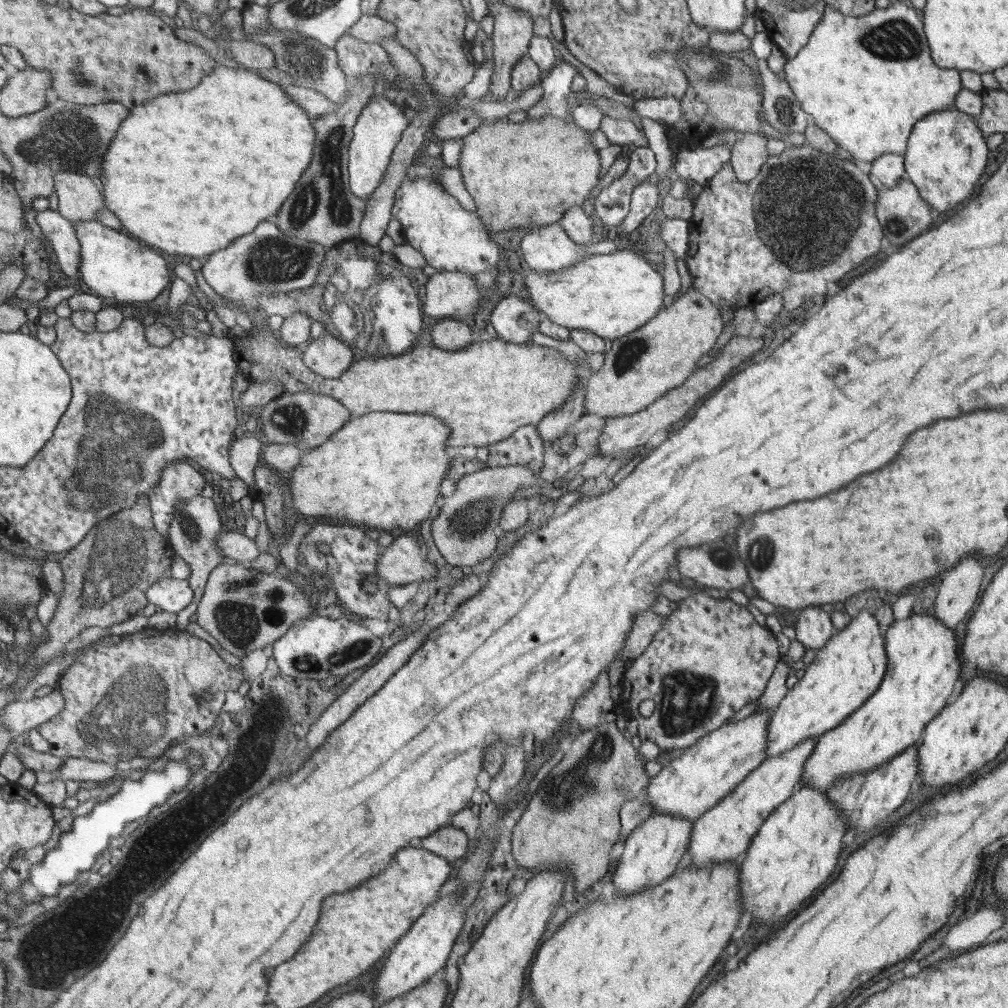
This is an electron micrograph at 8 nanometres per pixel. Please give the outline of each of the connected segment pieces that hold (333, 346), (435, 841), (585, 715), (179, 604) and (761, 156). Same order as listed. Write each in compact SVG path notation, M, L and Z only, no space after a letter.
M327 333L314 340L303 352L307 368L325 379L338 378L358 356L355 347Z
M448 826L423 838L418 846L435 852L446 860L456 860L465 856L469 843L471 842L463 829Z
M601 672L595 680L595 686L577 700L572 717L580 728L592 729L601 722L616 722L617 703L611 695L612 684L607 672Z
M166 577L152 585L145 595L148 603L177 614L193 602L195 594L187 580Z
M742 133L731 146L731 164L737 179L750 182L760 172L769 159L766 149L767 138L758 133Z

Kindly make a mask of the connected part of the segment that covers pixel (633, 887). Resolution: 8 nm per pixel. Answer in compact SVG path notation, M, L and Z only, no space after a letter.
M654 811L625 839L624 851L617 860L616 871L611 880L615 886L615 894L635 894L670 879L674 875L674 870L683 863L684 856L689 850L692 832L691 820Z

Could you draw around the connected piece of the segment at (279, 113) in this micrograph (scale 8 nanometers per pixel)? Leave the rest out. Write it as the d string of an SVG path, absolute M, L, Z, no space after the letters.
M221 65L206 76L196 88L158 95L157 98L146 100L142 107L130 109L129 116L124 120L122 127L119 128L111 142L109 150L103 156L101 178L98 178L96 182L105 196L107 208L120 219L121 230L128 236L140 239L169 255L184 255L203 261L214 252L228 249L228 246L236 239L250 234L260 222L274 216L282 208L282 202L292 194L298 178L304 174L304 170L312 162L314 138L316 138L316 132L312 127L312 119L306 116L306 112L298 104L294 104L294 100L286 91L283 91L282 86L268 81L255 70L242 66L231 68Z

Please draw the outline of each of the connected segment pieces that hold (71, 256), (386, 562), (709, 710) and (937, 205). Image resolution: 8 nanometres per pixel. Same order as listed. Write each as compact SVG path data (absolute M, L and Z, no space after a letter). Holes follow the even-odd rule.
M50 209L40 211L36 220L44 235L52 242L52 248L63 273L68 277L79 276L81 242L72 222L66 220L58 210Z
M400 535L381 552L375 576L381 584L388 582L394 586L434 581L436 574L436 564L426 558L426 548L419 535Z
M701 593L690 595L678 603L678 610L666 616L663 630L655 634L640 656L634 658L634 663L625 670L621 681L625 700L628 701L628 712L634 720L638 720L639 737L642 741L652 740L661 752L696 744L698 739L721 728L746 704L754 702L765 692L768 678L777 668L780 658L776 638L754 620L744 605L738 606L729 598L714 599ZM648 698L654 700L655 709L651 717L643 717L638 705Z
M954 107L932 112L914 124L911 130L904 154L906 178L919 190L919 195L931 206L935 214L948 212L966 198L970 198L976 190L976 184L988 164L988 151L986 138L978 128L977 118Z

